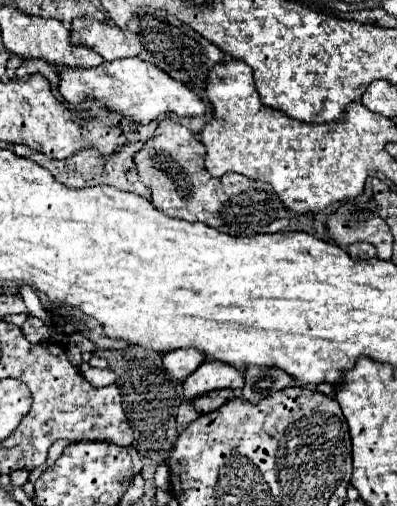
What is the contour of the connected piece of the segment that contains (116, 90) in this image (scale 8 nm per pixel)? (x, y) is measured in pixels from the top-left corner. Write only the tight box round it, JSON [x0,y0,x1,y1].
[60,58,204,124]

